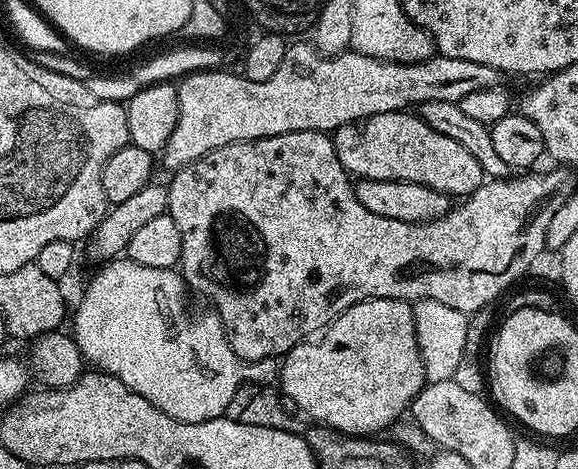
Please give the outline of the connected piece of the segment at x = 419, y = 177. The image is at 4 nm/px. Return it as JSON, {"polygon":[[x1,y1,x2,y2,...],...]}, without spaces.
{"polygon":[[409,110,376,113,367,119,337,127,332,133,336,157,351,176,372,181,423,183,451,197,465,197,481,187,484,176,476,157,452,137,436,133]]}

